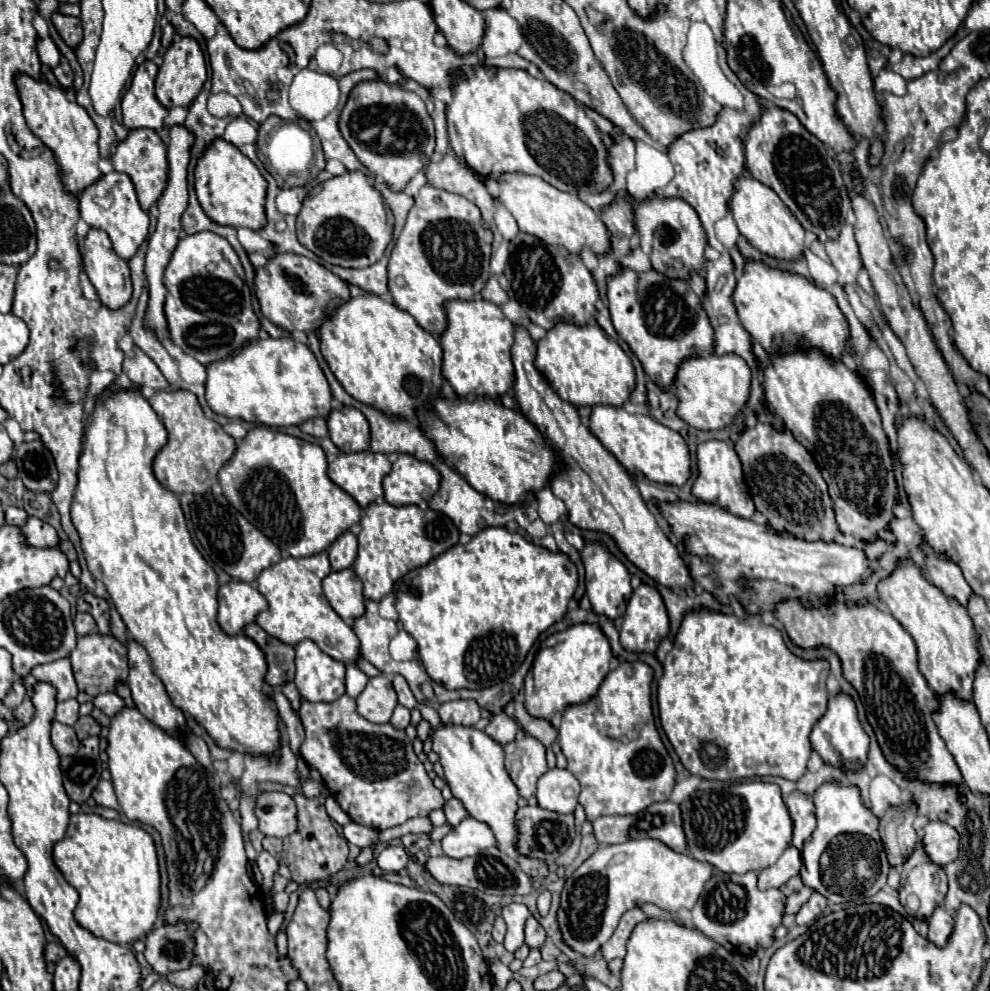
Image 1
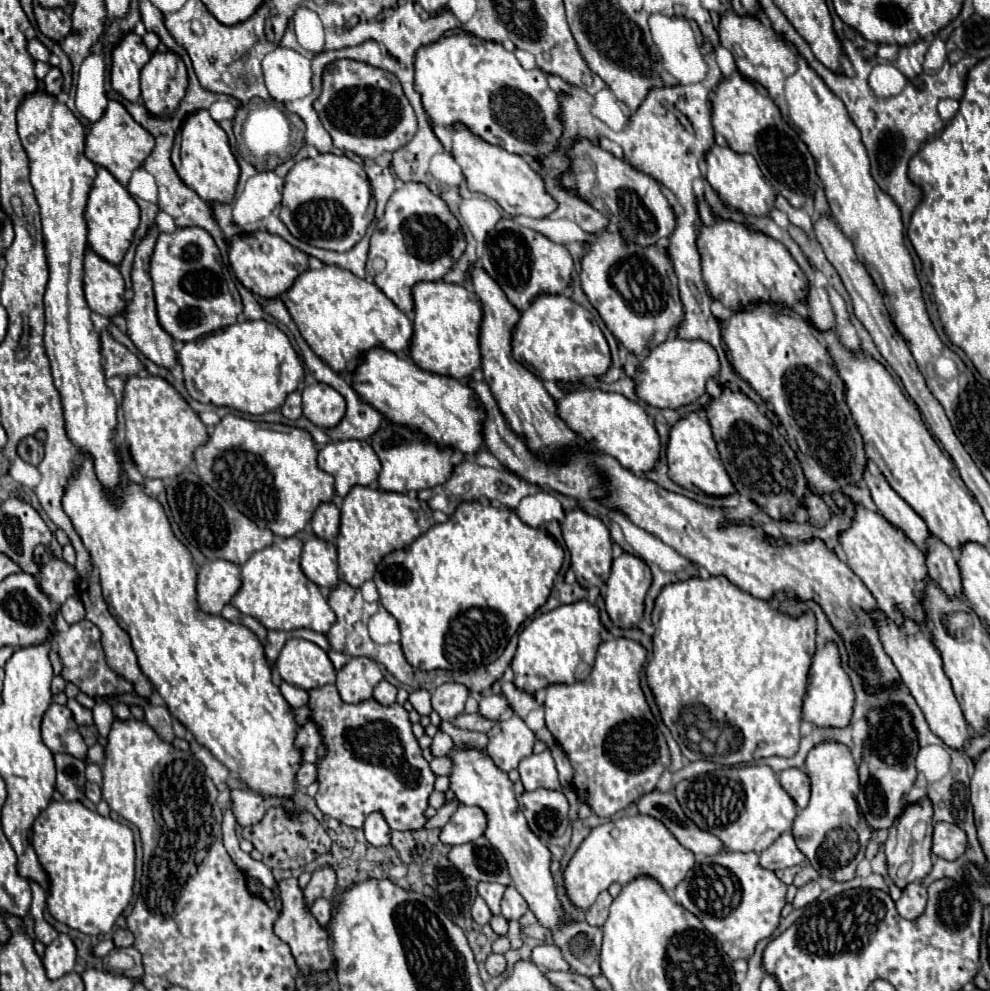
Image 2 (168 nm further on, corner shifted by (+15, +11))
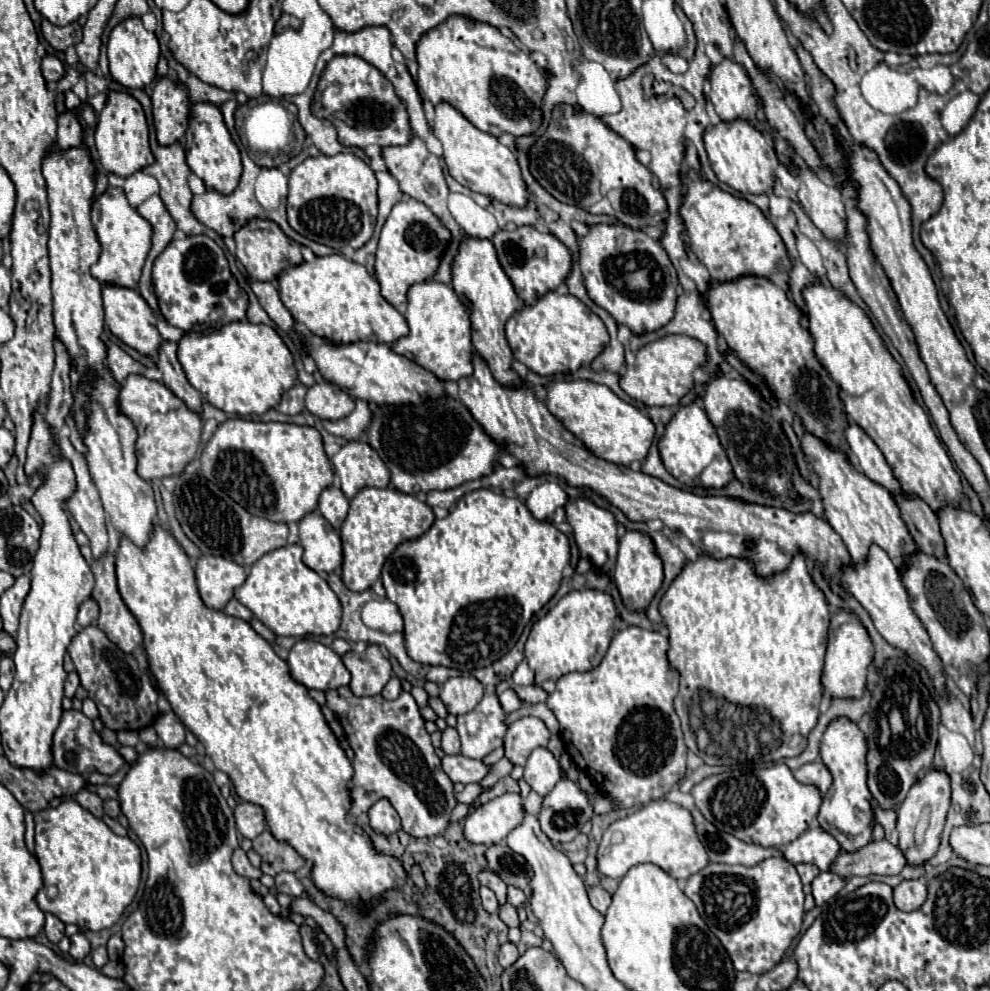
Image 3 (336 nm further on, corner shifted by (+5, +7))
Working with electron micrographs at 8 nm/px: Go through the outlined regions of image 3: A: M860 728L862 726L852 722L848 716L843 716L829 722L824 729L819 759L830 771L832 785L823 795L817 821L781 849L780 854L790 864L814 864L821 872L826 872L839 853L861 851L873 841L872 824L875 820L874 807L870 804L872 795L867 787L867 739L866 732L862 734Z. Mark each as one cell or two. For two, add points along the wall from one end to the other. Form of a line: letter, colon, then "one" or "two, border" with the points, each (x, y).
A: two, border (815, 822), (833, 837), (837, 842), (839, 852)

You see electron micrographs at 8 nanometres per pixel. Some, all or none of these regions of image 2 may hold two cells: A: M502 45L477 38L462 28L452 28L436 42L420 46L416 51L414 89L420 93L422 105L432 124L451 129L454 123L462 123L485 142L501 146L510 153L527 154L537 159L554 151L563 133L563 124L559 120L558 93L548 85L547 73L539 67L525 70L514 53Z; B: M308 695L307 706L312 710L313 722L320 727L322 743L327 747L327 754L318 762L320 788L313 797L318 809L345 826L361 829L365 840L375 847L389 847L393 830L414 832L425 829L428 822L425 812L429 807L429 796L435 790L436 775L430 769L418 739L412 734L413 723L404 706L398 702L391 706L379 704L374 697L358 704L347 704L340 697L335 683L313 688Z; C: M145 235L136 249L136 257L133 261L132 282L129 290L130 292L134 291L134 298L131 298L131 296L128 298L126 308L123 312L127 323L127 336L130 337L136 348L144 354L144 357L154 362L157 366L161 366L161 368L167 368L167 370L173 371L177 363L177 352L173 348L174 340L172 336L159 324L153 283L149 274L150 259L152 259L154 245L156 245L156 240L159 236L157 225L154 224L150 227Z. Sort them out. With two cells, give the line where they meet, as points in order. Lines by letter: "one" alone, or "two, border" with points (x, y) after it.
A: one
B: two, border (362, 829), (363, 820), (372, 811), (377, 810), (392, 830)
C: one

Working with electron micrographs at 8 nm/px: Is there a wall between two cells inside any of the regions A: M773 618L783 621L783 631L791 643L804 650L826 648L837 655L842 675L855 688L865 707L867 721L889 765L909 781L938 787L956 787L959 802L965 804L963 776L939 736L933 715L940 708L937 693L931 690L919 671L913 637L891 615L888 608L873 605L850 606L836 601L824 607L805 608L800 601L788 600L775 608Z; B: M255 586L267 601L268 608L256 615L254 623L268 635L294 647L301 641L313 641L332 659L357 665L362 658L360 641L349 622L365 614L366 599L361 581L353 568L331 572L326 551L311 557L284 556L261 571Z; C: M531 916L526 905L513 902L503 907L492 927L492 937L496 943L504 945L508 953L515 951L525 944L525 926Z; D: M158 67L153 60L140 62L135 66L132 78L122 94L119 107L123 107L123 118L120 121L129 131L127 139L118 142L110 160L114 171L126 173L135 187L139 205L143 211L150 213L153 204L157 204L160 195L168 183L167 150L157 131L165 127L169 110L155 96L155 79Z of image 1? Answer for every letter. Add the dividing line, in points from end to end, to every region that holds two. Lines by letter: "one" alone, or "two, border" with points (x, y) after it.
A: one
B: two, border (331, 573), (322, 581), (323, 596), (343, 619), (349, 621)
C: two, border (499, 916), (505, 923), (505, 934), (502, 944)
D: two, border (129, 131), (133, 128), (144, 127), (151, 128), (156, 132)

